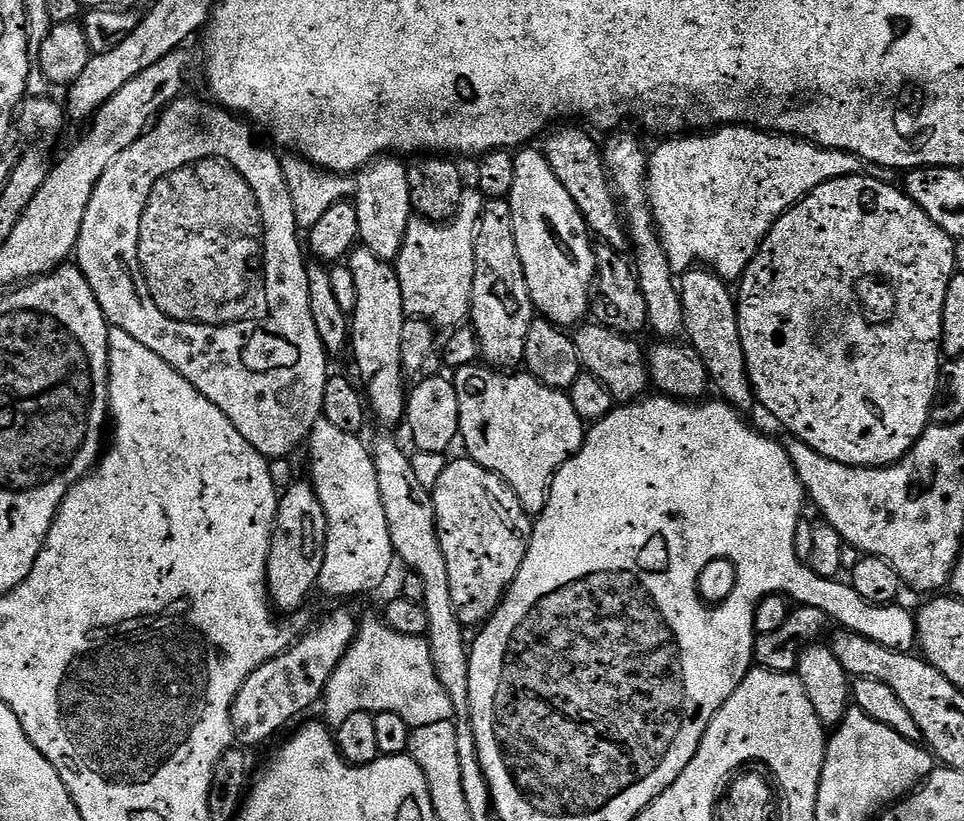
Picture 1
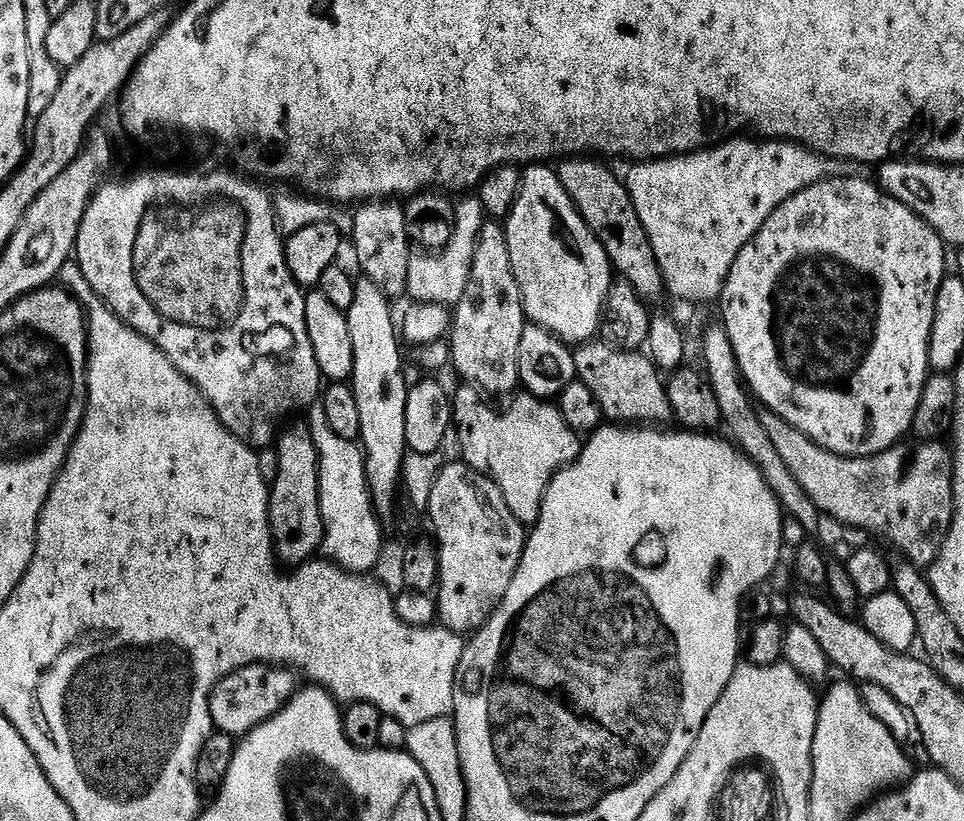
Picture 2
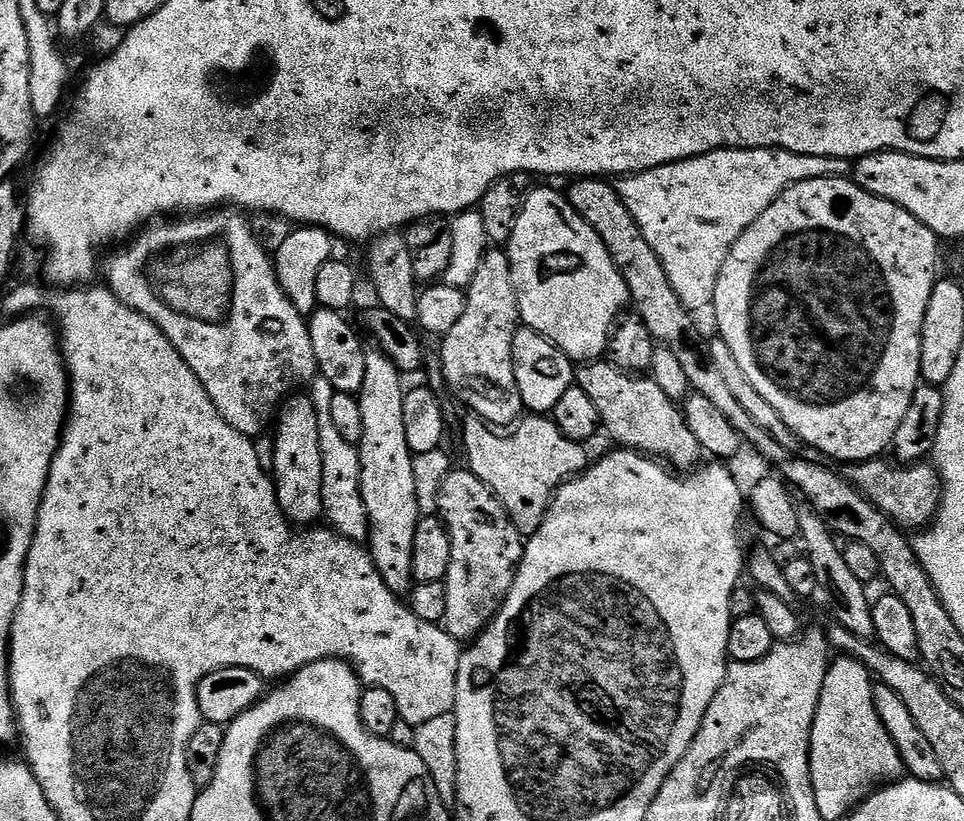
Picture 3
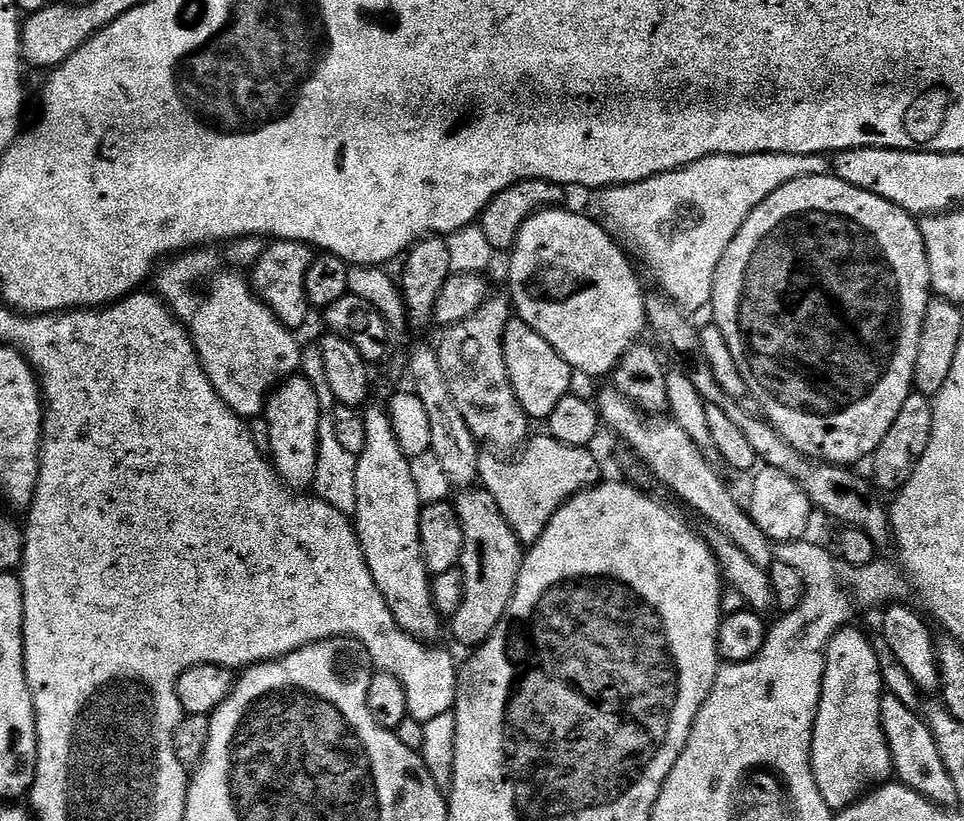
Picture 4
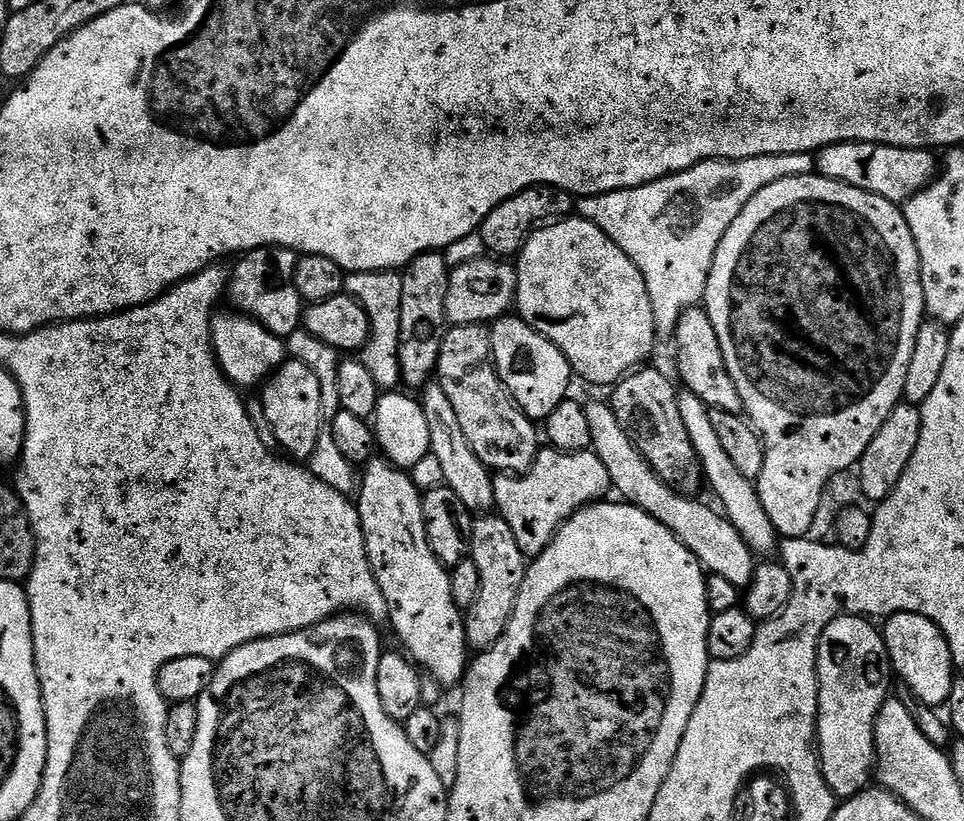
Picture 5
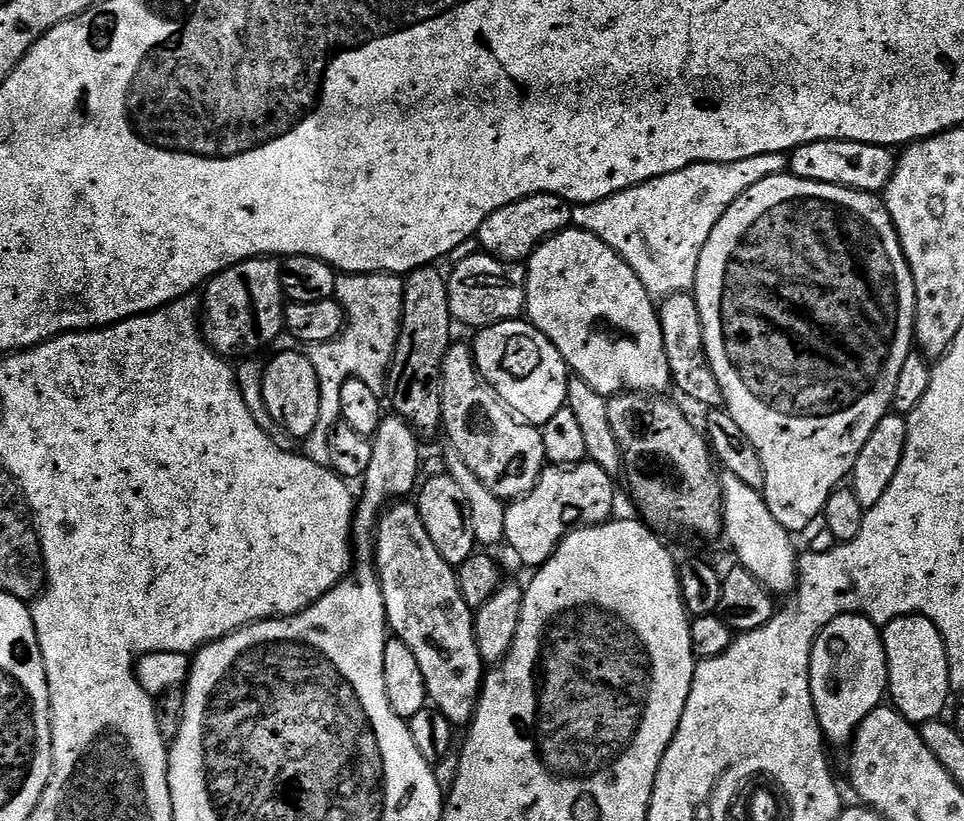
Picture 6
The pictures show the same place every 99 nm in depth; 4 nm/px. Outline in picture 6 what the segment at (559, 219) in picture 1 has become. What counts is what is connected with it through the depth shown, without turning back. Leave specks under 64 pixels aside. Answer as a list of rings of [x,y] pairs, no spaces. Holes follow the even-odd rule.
[[[572,226],[543,240],[526,261],[524,292],[528,296],[527,319],[554,342],[558,354],[568,363],[571,375],[594,386],[598,394],[609,398],[625,390],[664,394],[669,391],[667,388],[673,387],[654,297],[627,262],[597,235]]]

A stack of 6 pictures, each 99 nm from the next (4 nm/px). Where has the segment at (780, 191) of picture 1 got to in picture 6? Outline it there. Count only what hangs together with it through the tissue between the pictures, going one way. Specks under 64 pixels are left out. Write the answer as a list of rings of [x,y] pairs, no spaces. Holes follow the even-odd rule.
[[[767,152],[758,154],[758,158],[742,158],[742,162],[726,162],[725,164],[691,164],[688,168],[678,170],[674,174],[659,176],[647,180],[633,188],[615,192],[610,198],[602,198],[598,202],[578,204],[572,210],[572,224],[583,231],[597,235],[606,246],[610,246],[638,274],[642,286],[654,298],[673,296],[679,292],[692,292],[696,286],[698,274],[698,258],[702,258],[702,246],[706,246],[706,238],[710,238],[710,230],[718,226],[718,218],[730,210],[730,206],[750,186],[762,182],[771,176],[779,176],[789,167],[790,160],[783,152]]]

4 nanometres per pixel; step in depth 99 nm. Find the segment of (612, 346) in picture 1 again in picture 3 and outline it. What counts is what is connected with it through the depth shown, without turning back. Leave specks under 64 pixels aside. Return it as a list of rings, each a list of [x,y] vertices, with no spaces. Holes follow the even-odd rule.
[[[601,358],[581,363],[575,369],[574,384],[593,400],[603,431],[608,431],[609,438],[616,443],[613,445],[624,450],[643,452],[653,458],[663,458],[676,470],[692,470],[701,463],[698,438],[694,438],[690,426],[686,426],[681,405],[666,398],[658,382],[647,375],[623,372],[607,359]]]

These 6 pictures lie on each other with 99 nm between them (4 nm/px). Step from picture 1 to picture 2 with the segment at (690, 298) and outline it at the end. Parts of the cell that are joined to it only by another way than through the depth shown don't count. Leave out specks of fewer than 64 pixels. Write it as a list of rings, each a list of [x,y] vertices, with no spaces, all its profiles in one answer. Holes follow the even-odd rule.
[[[716,322],[704,332],[704,365],[702,368],[708,377],[708,385],[718,397],[718,410],[723,427],[725,429],[728,427],[727,435],[760,467],[760,472],[763,473],[769,486],[776,491],[776,497],[780,499],[787,515],[797,519],[808,534],[814,533],[820,520],[822,521],[822,514],[814,506],[806,490],[798,486],[798,478],[790,474],[786,462],[782,462],[782,457],[778,455],[778,450],[774,450],[774,442],[770,434],[766,434],[766,426],[762,426],[757,401],[740,374],[738,358],[734,354],[730,334],[725,330],[723,323]]]

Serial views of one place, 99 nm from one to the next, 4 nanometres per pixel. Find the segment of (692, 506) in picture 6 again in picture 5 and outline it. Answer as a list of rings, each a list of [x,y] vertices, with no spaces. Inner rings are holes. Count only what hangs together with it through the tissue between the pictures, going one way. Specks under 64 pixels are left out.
[[[641,367],[633,370],[611,389],[610,403],[622,430],[646,458],[658,478],[674,491],[696,494],[702,488],[700,459],[682,426],[678,414],[678,388],[656,368]]]

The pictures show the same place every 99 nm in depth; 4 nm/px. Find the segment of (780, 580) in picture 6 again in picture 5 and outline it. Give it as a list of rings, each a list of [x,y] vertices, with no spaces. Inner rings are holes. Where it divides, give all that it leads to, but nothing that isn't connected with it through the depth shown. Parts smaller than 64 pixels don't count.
[[[684,390],[679,393],[678,414],[682,414],[682,426],[698,454],[700,471],[707,487],[709,484],[713,494],[720,499],[719,507],[723,515],[727,516],[734,530],[738,530],[738,534],[747,542],[753,553],[768,552],[771,548],[773,551],[778,544],[776,528],[766,518],[766,512],[762,510],[760,495],[756,492],[755,483],[747,480],[742,474],[738,474],[738,470],[734,470],[734,462],[730,462],[726,449],[722,447],[722,441],[714,431],[714,425],[710,423],[708,410],[702,398],[698,398],[693,392]]]

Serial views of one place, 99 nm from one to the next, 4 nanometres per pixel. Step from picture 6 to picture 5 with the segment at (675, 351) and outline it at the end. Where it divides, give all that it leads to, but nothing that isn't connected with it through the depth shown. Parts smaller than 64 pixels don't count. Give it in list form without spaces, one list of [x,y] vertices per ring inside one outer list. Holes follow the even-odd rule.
[[[703,306],[687,308],[676,322],[674,341],[676,340],[676,372],[680,375],[679,383],[687,391],[693,392],[706,407],[726,410],[737,414],[743,413],[744,403],[726,370],[726,360],[718,346],[718,334],[714,334],[714,322],[710,322],[708,311]]]

